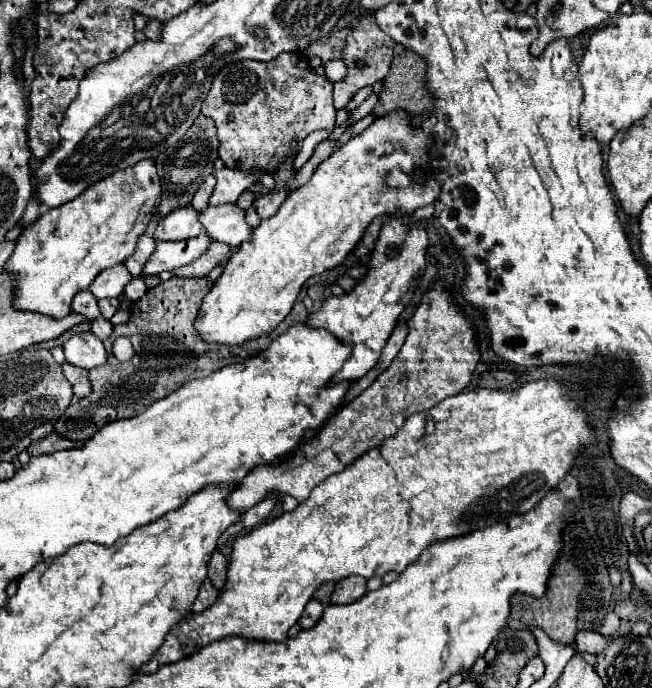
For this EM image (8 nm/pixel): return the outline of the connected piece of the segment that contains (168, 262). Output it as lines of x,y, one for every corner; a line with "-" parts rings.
207,233
185,241
157,241
157,249
143,271
147,275
157,275
161,271
173,271
177,267
183,267
201,257
211,243
213,239
207,237

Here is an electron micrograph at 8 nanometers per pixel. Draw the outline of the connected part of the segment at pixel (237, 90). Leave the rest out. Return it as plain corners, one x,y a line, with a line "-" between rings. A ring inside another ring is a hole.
281,53
281,57
269,61
269,63
261,63
261,61
235,61
225,65
225,69
221,69
221,73
217,73
211,91
207,93
205,101
203,101
203,115
211,117
217,125
217,133
219,133
219,157
223,159
223,163
227,167
235,167
235,169
253,169
257,165
261,167
269,167
269,171
273,171
275,167
279,167
279,163
283,163
283,159
287,155
291,155
293,151
297,151
301,147
301,141
307,137
307,133
315,131
315,129
333,129
335,127
335,107
333,107
333,83
327,81
323,75
317,75
311,67
307,57
301,53
-
293,139
299,139
297,145
293,145

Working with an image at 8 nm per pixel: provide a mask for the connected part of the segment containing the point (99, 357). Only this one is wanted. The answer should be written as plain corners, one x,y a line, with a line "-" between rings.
91,331
73,335
63,345
63,351
65,351
65,359
71,365
83,367
83,369
93,369
107,361
107,351
105,351
103,343

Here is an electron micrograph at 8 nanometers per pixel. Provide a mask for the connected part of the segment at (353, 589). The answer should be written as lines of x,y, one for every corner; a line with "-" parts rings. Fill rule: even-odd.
353,575
349,579
343,579
335,585
335,593
331,595
331,603
353,603
359,597
363,597
367,593
367,579

